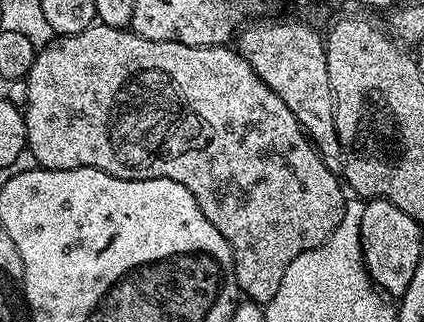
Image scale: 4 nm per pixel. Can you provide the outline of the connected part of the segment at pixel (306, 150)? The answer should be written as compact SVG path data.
M95 22L94 26L84 29L84 33L53 38L45 48L35 54L34 64L25 80L28 85L28 97L24 104L26 146L32 157L36 157L39 168L63 171L91 167L121 179L171 179L184 185L184 189L188 189L188 193L196 197L196 205L200 205L204 217L208 217L208 221L212 221L212 225L220 229L220 237L228 241L234 258L238 290L249 302L259 305L270 303L272 297L276 297L276 289L280 289L284 269L288 269L288 265L292 265L292 261L296 261L300 253L316 249L316 245L328 241L328 237L344 217L348 195L339 176L330 172L333 171L331 164L319 155L318 148L306 138L306 132L298 123L292 109L284 105L284 101L280 101L280 97L276 97L276 93L272 93L272 89L268 89L264 81L260 81L252 65L248 65L246 59L238 54L233 46L197 47L180 45L176 41L148 41L148 37L140 37L127 28L112 29L108 25Z

